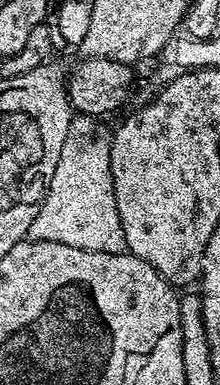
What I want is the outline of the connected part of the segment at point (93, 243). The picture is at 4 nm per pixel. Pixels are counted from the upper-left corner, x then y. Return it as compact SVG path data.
M76 117L68 131L66 145L58 169L48 186L48 194L40 204L40 211L30 225L27 238L38 241L58 241L74 245L74 249L121 253L125 250L124 234L114 201L114 181L110 169L111 142L100 135L92 135L93 120Z

